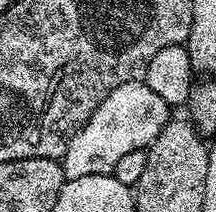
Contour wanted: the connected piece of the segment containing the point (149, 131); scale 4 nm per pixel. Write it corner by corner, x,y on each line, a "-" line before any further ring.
144,80
119,84
119,88
111,91
97,105
95,112
91,112
91,116
80,123
81,131
74,138
68,139
67,152
63,159
66,179
113,173
115,164
119,164
119,159
127,156
127,152
148,148
155,140
155,136
159,136
159,132
163,132
163,128
170,120
171,107
156,92
151,92
151,88

